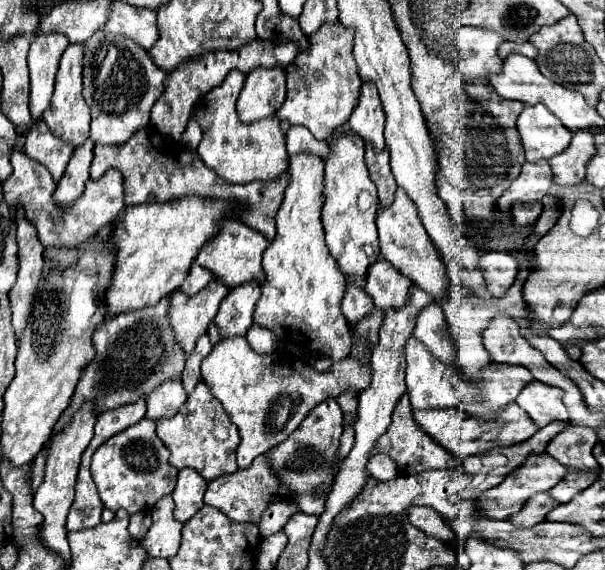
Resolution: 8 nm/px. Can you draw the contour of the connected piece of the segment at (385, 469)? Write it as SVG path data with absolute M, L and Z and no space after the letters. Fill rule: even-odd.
M376 454L367 464L367 470L378 481L386 482L399 475L398 466L388 458L388 454Z

